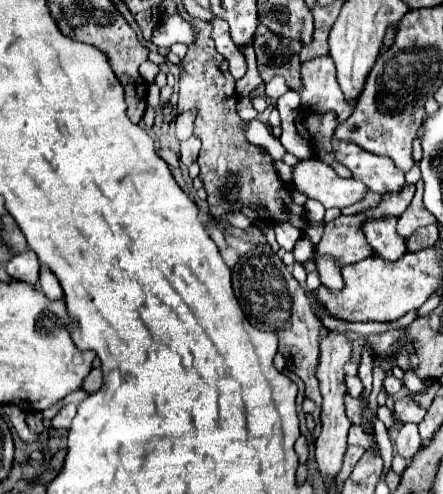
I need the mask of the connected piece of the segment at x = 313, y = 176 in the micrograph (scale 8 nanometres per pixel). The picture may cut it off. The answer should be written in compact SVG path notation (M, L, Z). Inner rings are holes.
M305 159L293 165L293 187L309 199L323 203L325 209L343 209L361 201L367 193L367 187L363 187L363 183L339 177L329 165L319 159Z

